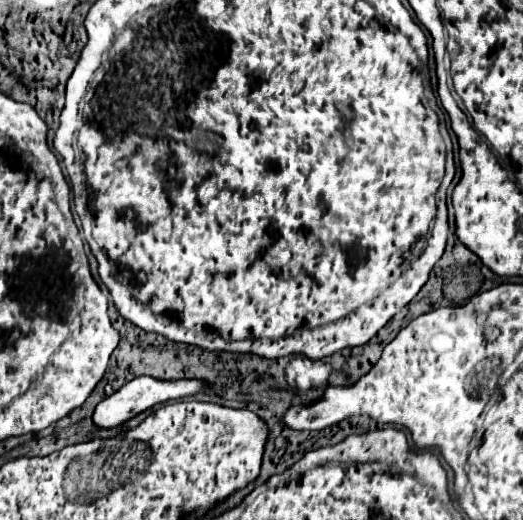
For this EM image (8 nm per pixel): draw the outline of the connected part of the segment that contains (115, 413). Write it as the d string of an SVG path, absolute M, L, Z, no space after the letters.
M139 376L131 382L127 382L123 388L119 388L115 394L107 396L105 400L101 400L97 404L97 408L93 412L93 424L97 428L115 428L115 426L125 424L133 416L153 408L155 404L163 404L167 400L177 400L177 398L183 398L183 396L193 396L197 392L205 392L205 382L201 382L201 380L175 380L175 382L169 382L169 380L155 380L151 376Z

